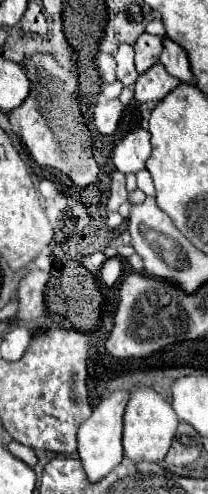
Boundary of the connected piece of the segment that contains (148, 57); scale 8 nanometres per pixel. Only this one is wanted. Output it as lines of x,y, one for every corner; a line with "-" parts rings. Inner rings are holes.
141,34
137,38
137,42
133,44
133,48
135,48
135,70
139,74
143,74
147,68
151,68
153,64
159,62
161,44
163,44
163,38
161,36

